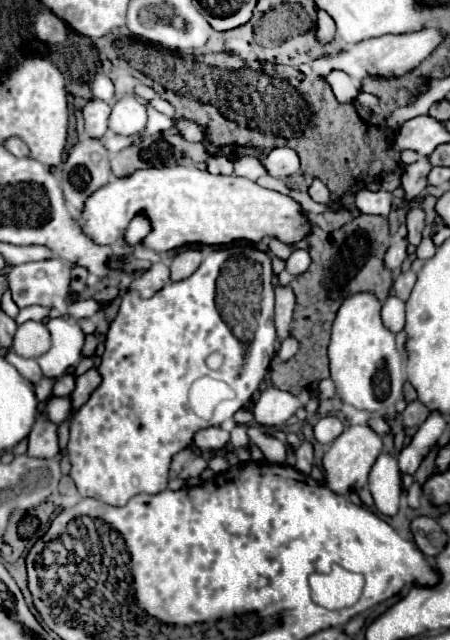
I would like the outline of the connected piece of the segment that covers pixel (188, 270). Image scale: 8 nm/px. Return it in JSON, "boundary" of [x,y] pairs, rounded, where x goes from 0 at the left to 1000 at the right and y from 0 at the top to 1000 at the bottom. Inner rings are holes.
{"boundary":[[[416,384],[416,388],[398,391],[393,400],[384,400],[384,406],[380,406],[380,438],[393,441],[393,438],[424,431],[442,419],[447,406],[451,406],[451,400],[447,400],[442,388]]]}

